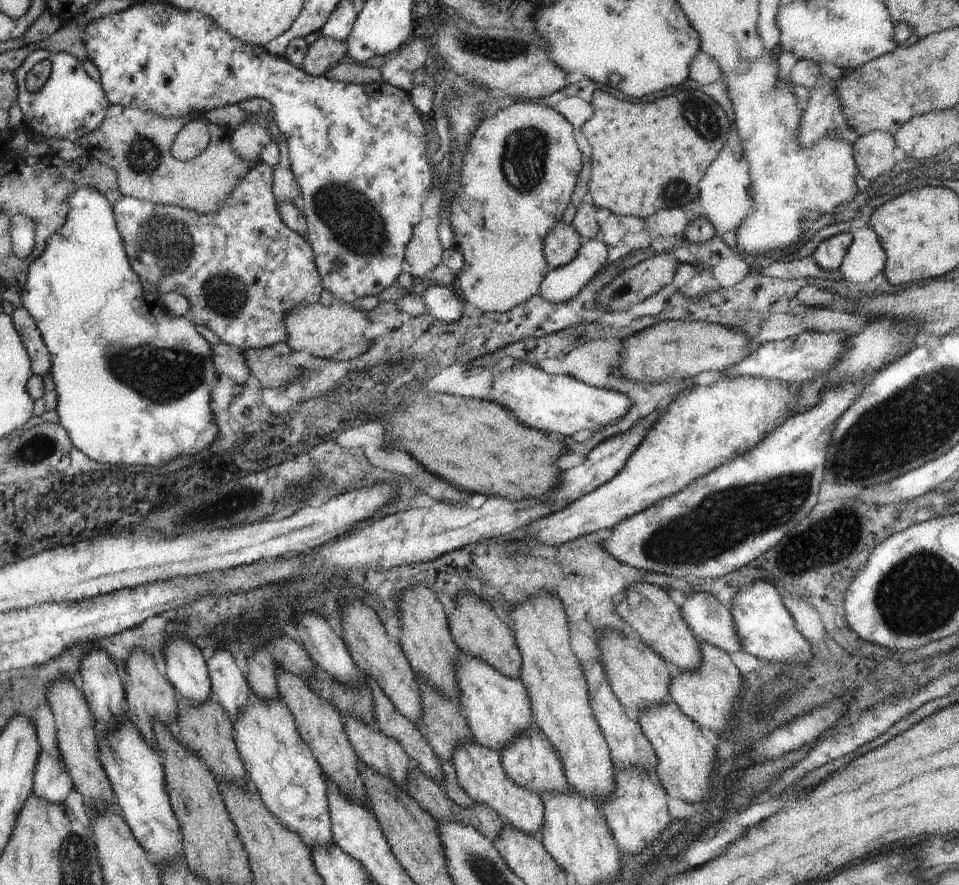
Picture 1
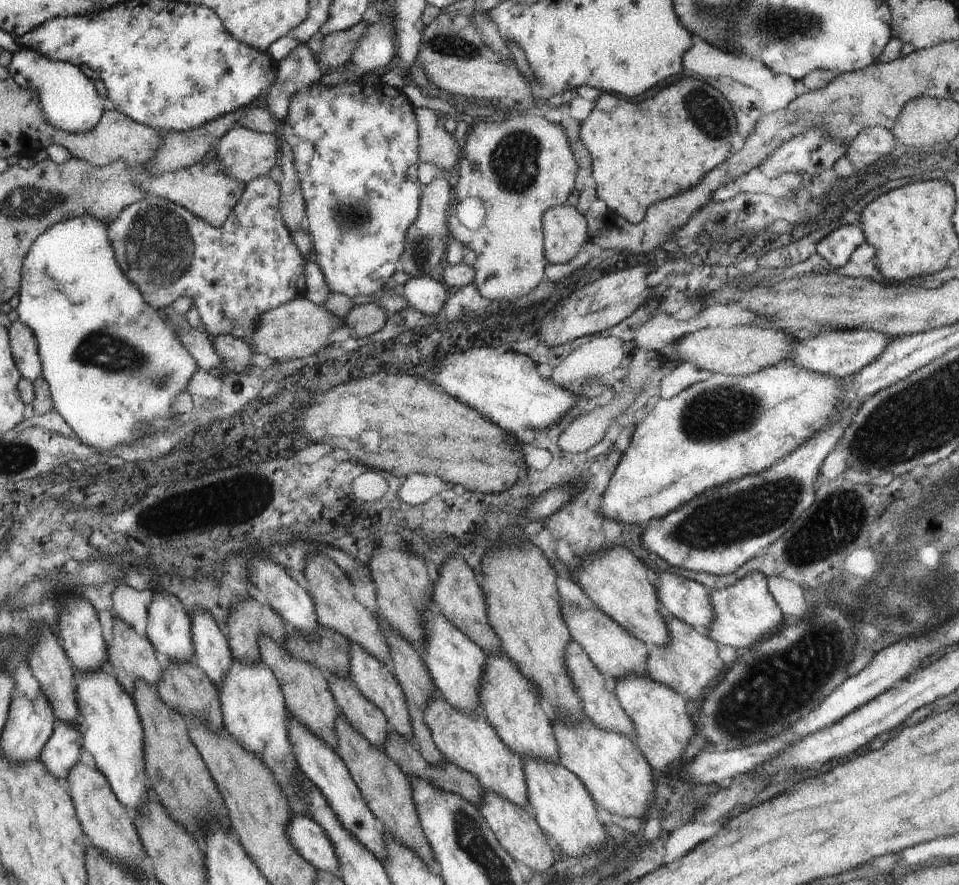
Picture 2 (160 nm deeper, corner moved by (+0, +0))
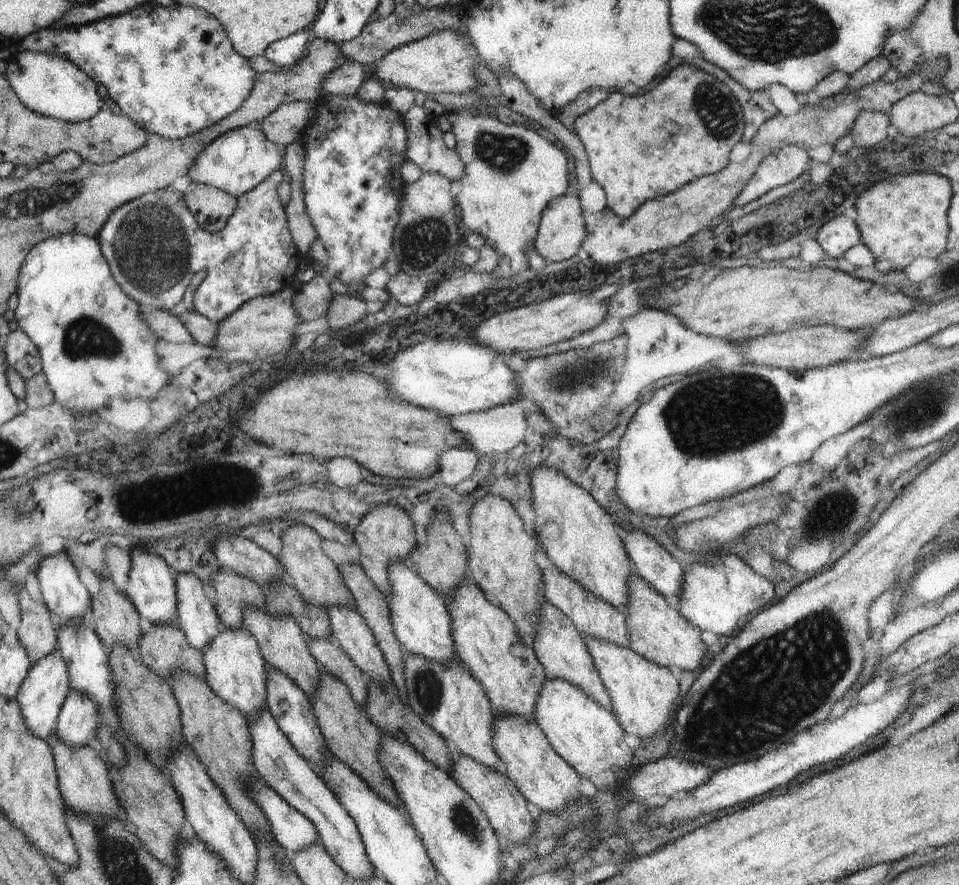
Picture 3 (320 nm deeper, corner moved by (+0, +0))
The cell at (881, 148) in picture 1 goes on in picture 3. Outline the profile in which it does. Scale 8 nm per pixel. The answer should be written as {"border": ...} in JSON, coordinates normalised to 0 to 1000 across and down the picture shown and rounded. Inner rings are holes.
{"border":[[[906,124],[894,129],[887,147],[889,163],[909,167],[925,156],[929,138],[924,128]]]}

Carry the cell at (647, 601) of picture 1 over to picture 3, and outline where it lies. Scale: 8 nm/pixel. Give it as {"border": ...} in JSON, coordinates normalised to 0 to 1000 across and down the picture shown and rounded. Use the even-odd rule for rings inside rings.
{"border":[[[561,525],[552,531],[550,542],[554,551],[554,574],[559,580],[558,607],[569,621],[570,629],[590,651],[652,694],[656,679],[654,653],[659,646],[655,642],[656,628],[645,607],[645,597],[636,590],[633,576],[581,529]]]}

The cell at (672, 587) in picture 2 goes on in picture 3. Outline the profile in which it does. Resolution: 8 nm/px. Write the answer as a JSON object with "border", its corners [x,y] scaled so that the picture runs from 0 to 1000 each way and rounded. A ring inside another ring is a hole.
{"border":[[[644,597],[656,633],[663,638],[663,647],[694,678],[704,682],[708,678],[714,650],[711,638],[668,597]]]}

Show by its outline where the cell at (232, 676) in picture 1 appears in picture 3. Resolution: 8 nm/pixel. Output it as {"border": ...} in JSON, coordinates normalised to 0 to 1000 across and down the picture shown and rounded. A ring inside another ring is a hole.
{"border":[[[202,646],[181,649],[185,671],[182,699],[197,727],[211,739],[234,705]]]}

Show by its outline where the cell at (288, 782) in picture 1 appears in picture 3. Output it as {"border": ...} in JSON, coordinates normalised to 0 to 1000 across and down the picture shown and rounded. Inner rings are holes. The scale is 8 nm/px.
{"border":[[[253,708],[231,712],[216,728],[210,739],[214,753],[214,768],[219,777],[241,799],[247,800],[258,816],[269,803],[278,800],[277,748],[271,737],[268,723]]]}

